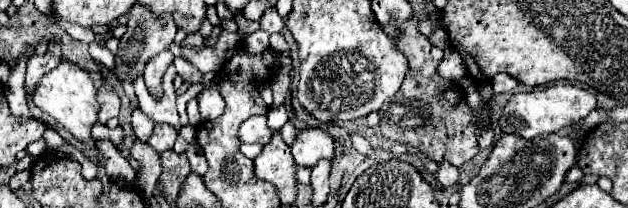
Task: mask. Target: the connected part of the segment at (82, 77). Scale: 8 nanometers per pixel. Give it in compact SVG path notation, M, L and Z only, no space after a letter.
M59 62L57 68L49 70L33 88L31 100L37 108L41 108L43 112L47 112L51 118L57 120L57 124L61 124L65 130L69 130L75 138L79 138L81 142L89 144L89 152L87 158L97 162L95 158L95 140L91 138L91 124L97 122L97 112L99 112L99 102L97 102L97 90L95 84L89 76L87 70L83 70L77 62Z

